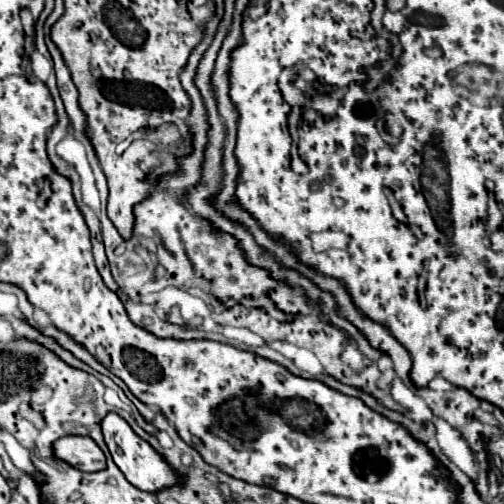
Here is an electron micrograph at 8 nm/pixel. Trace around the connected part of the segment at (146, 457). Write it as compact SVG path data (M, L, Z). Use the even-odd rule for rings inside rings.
M110 412L102 418L100 428L102 428L102 436L110 450L114 464L120 468L120 472L132 486L136 486L138 490L144 490L144 492L158 492L158 490L178 482L178 474L174 474L174 470L170 470L166 460L148 442L144 442L140 436L134 434L134 430L126 424L124 418Z

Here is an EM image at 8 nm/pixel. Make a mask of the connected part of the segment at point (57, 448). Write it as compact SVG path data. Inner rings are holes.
M64 436L58 438L52 444L52 452L56 458L68 462L70 466L84 470L84 472L96 472L106 466L102 450L86 436Z

